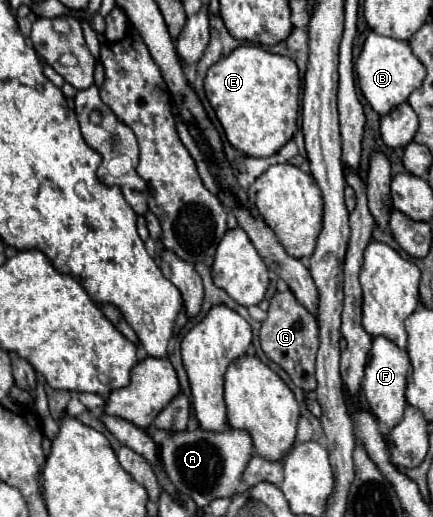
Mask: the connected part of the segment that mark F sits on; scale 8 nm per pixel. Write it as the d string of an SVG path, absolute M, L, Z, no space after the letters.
M375 337L373 347L369 353L369 361L365 365L365 379L362 382L362 390L365 399L369 403L369 411L375 415L375 419L389 429L393 429L397 423L401 423L405 413L405 387L407 387L407 375L411 364L405 351L401 351L393 341L385 337Z

